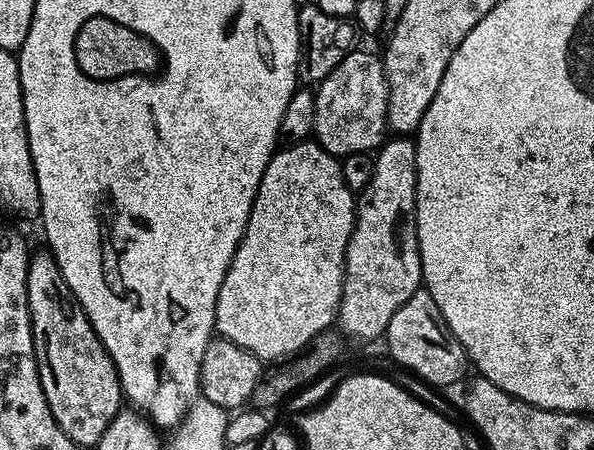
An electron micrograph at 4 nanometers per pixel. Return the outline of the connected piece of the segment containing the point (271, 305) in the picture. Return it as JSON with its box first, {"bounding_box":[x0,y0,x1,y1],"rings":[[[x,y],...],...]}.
{"bounding_box":[214,139,356,362],"rings":[[[314,139],[282,148],[271,157],[260,179],[251,217],[224,275],[214,312],[217,332],[263,362],[272,360],[277,353],[282,359],[297,354],[306,349],[314,336],[335,324],[342,284],[346,281],[346,248],[356,216],[355,190],[344,183],[342,167],[335,154]]]}

